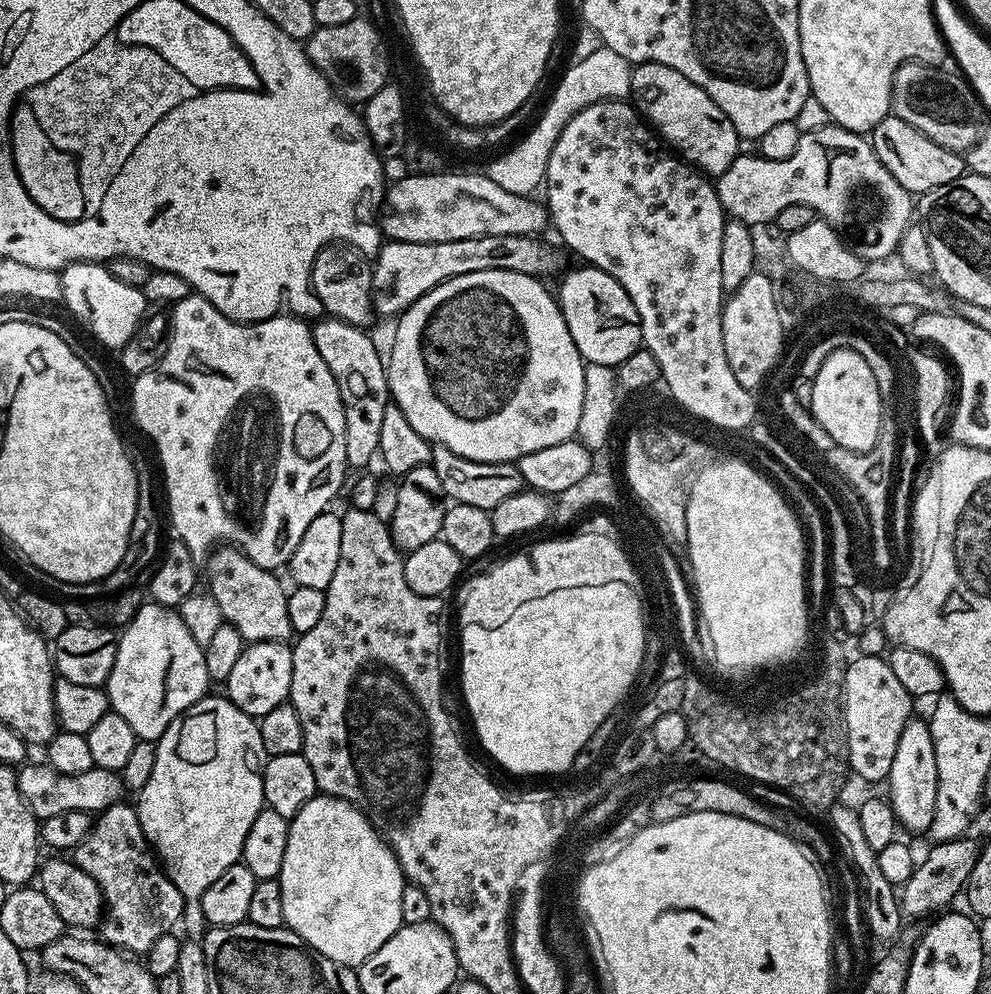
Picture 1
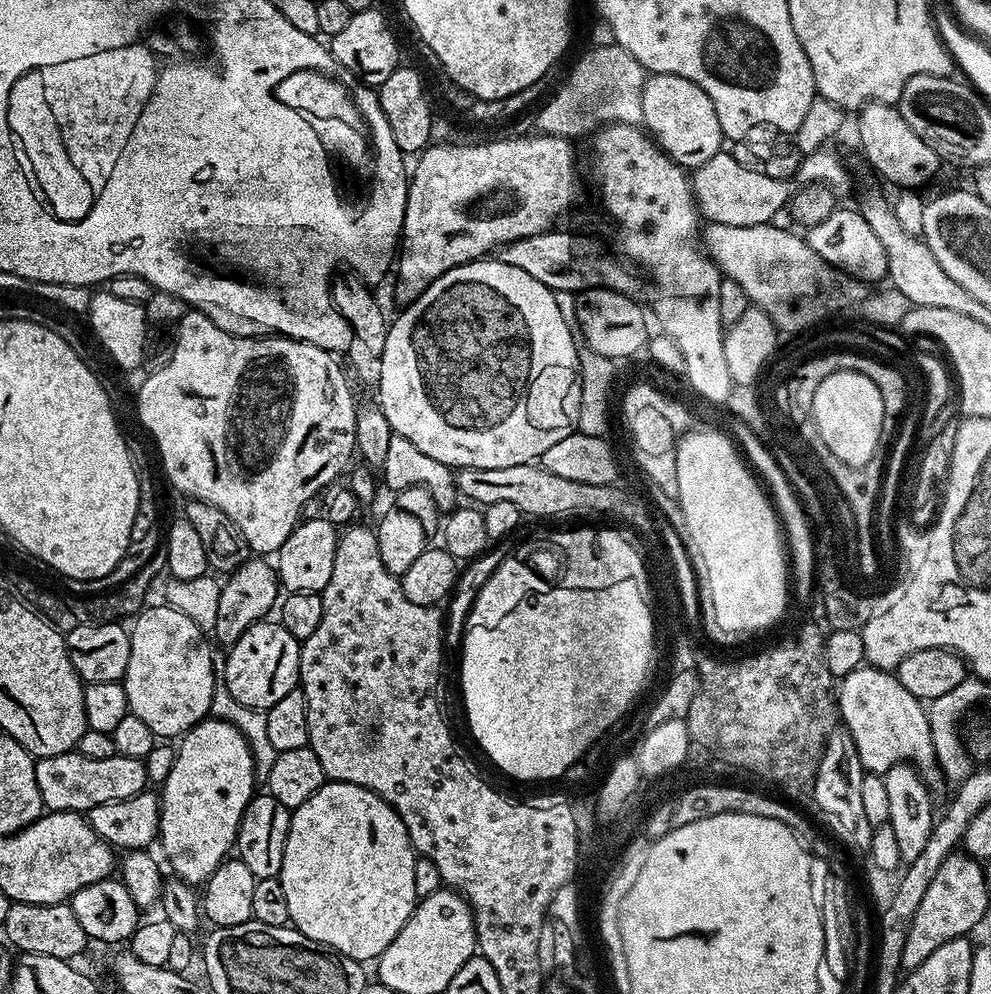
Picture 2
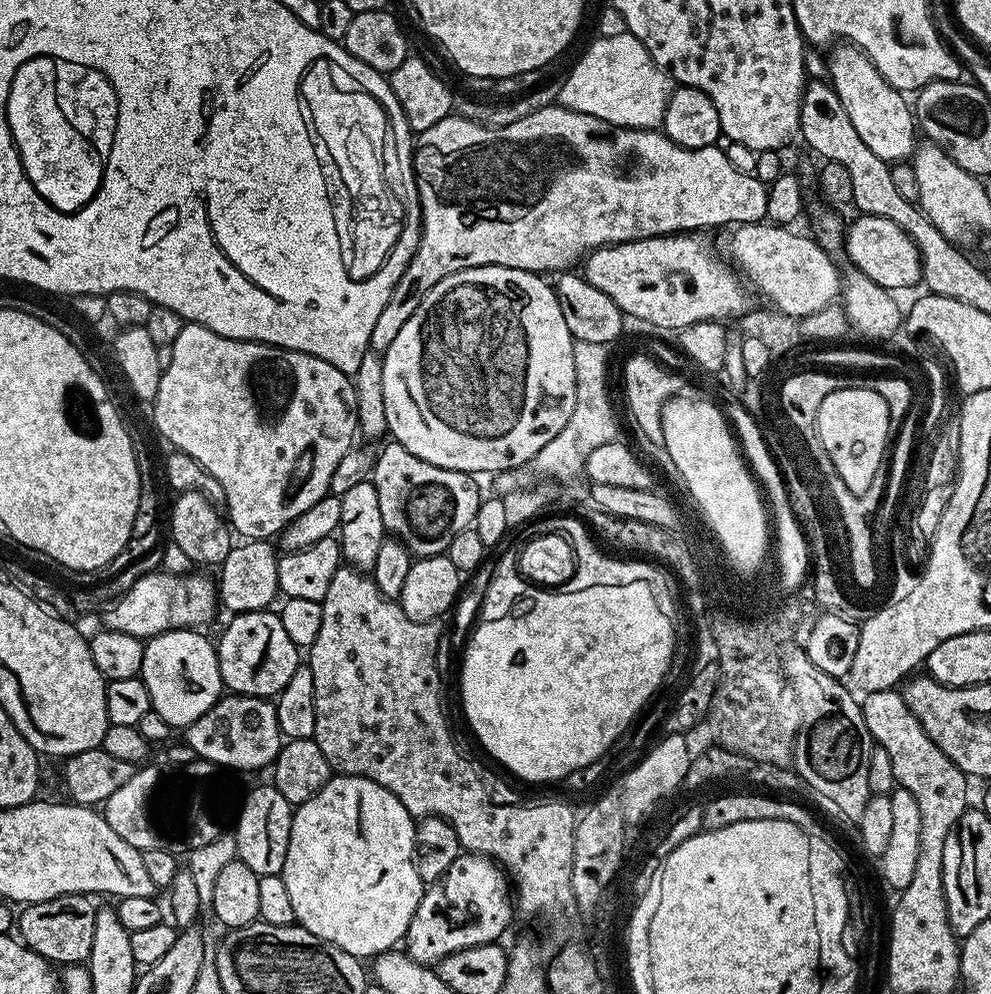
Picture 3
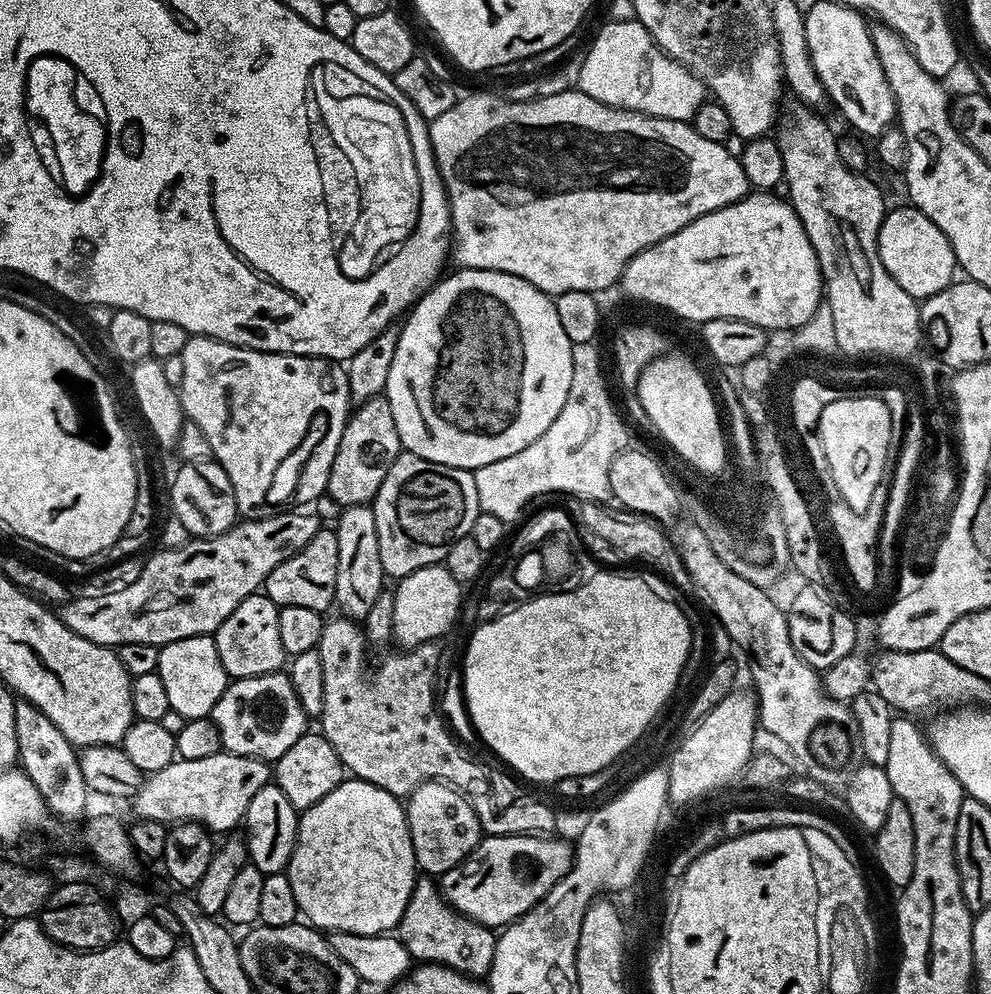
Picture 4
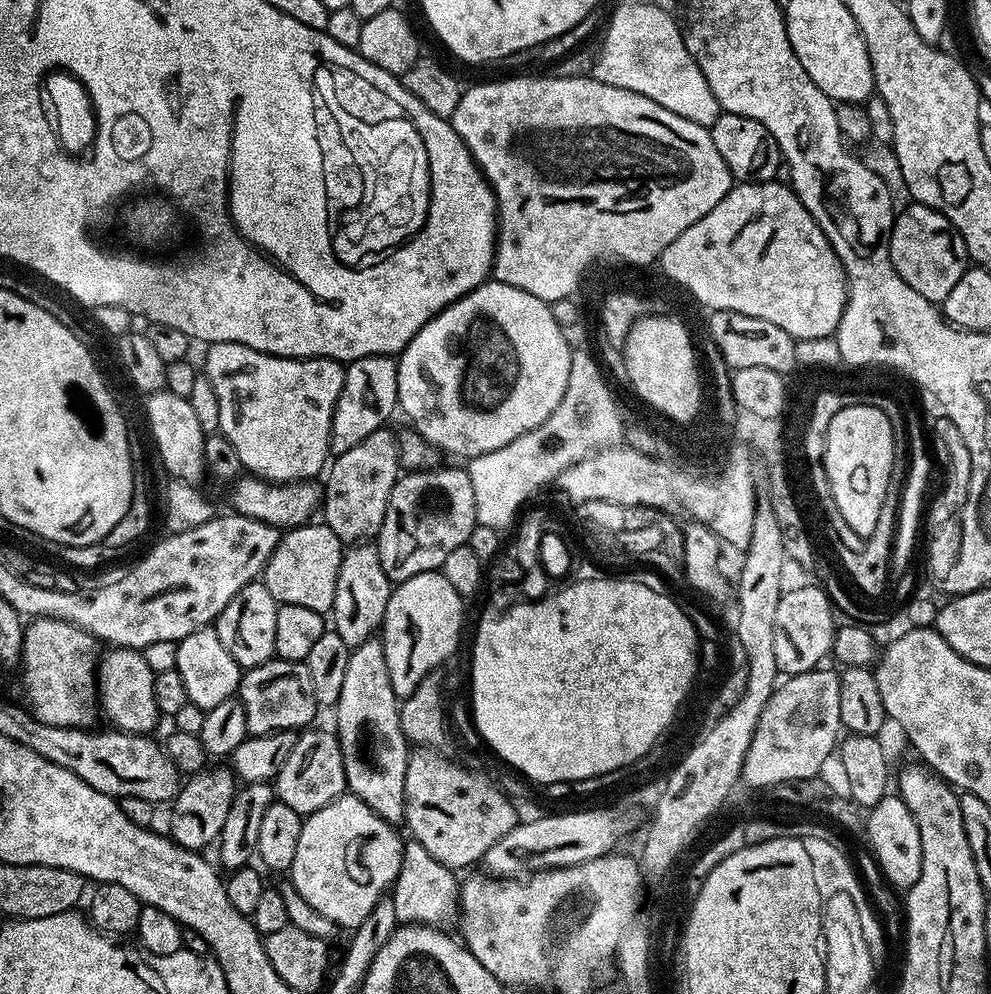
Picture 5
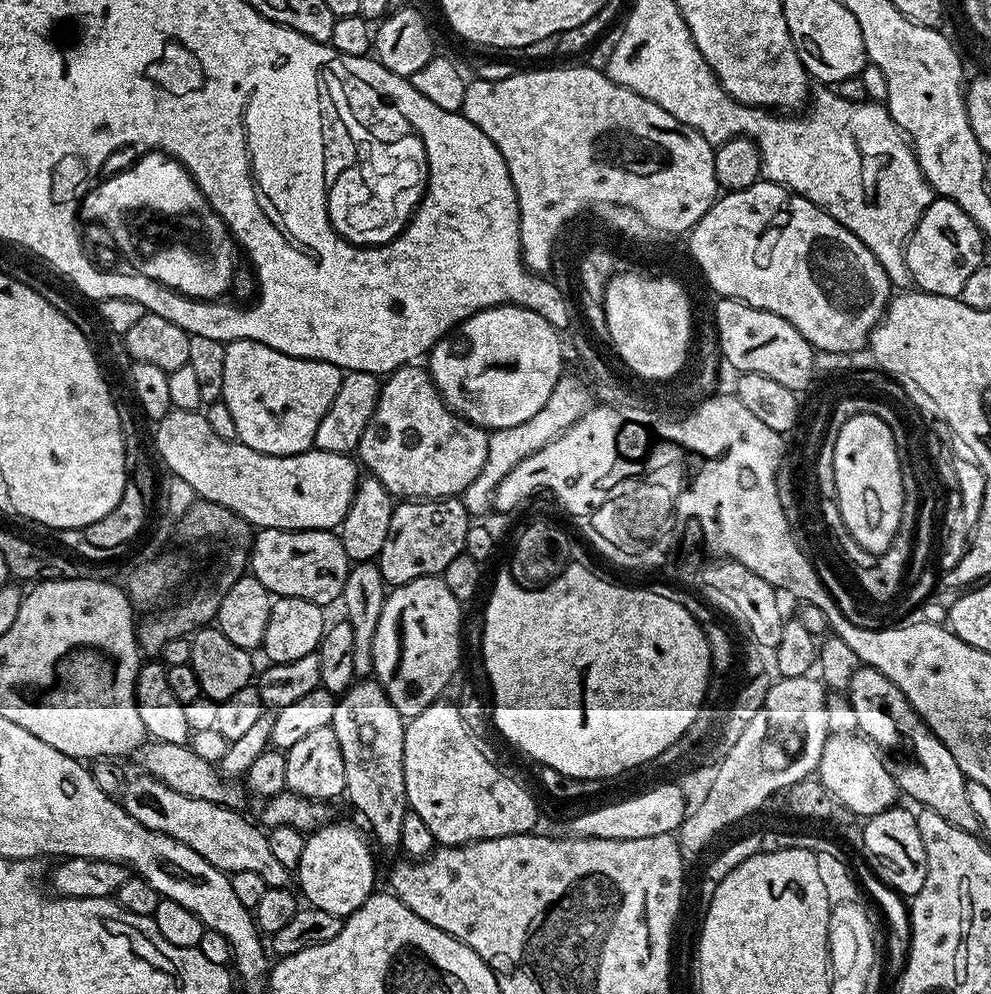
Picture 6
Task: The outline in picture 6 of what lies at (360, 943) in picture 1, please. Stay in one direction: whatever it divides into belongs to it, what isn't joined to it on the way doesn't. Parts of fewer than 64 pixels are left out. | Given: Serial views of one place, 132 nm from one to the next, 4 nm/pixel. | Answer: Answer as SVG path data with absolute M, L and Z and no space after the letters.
M329 822L315 829L305 839L302 858L294 870L294 876L298 884L300 880L299 891L302 896L304 891L303 899L311 907L346 918L358 910L377 887L376 864L372 861L373 845L364 841L363 834L348 824L336 823Z

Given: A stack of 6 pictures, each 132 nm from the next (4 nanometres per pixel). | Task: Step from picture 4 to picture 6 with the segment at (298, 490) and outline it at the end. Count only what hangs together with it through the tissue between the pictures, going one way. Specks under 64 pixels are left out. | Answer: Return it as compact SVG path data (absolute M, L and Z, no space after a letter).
M230 340L224 345L222 399L230 406L239 443L262 454L293 456L314 445L318 422L326 418L344 372L325 360L287 356L262 342Z

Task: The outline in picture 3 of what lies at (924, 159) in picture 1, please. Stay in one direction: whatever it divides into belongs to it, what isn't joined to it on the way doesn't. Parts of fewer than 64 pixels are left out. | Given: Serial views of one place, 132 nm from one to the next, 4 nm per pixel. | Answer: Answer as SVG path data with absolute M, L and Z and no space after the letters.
M840 42L832 50L832 56L827 57L830 83L842 106L846 106L846 114L850 114L850 122L854 122L854 130L858 130L862 142L866 142L878 158L889 162L907 161L918 144L918 125L913 105L904 101L907 100L905 93L890 86L871 58L856 45Z

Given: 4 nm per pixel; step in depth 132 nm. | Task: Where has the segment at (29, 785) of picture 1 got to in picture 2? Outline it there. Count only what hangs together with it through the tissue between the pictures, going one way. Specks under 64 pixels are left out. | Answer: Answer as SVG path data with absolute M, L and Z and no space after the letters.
M79 750L39 757L36 760L36 781L38 782L38 794L42 794L42 802L48 812L81 814L87 814L94 806L106 806L106 802L122 802L126 798L134 798L139 792L149 787L143 760L119 754L110 758L86 758L86 754L82 754Z

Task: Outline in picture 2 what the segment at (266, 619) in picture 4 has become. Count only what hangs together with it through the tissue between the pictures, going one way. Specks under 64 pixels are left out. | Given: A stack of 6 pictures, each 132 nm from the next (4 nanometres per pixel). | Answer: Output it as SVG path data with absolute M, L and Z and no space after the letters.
M258 621L250 625L227 649L224 684L242 706L265 709L286 698L300 683L300 645L279 621Z

